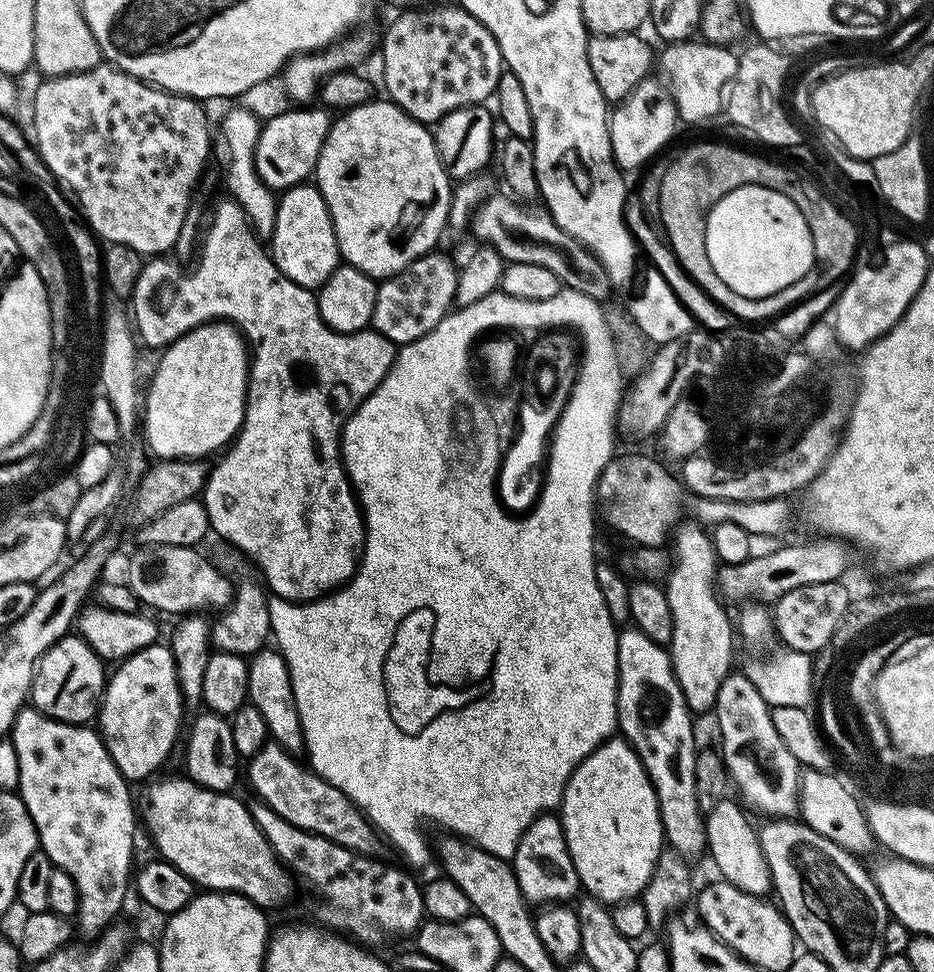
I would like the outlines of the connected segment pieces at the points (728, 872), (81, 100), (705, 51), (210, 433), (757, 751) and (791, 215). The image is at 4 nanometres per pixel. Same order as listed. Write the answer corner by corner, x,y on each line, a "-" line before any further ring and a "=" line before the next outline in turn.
725,798
718,802
714,810
704,817
704,829
708,835
707,851
712,851
712,860
723,879
730,881
738,890
746,890
748,894
767,897
773,891
770,866
762,854
762,846
757,829
752,828
748,816
732,801
=
100,63
97,68
85,72
75,72
65,76
50,76
39,81
36,93
32,96
32,132
36,151
44,159
44,165
52,171
53,177
65,184
63,187
78,201
79,211
87,225
101,241
108,244
121,244
138,250
145,257
152,258
157,254
168,254
173,251
178,242
178,234
182,230
184,221
189,219
188,207
192,204
192,191
204,172
204,163
208,160
214,148
214,136
208,133
208,116
204,113
205,105
201,101
193,100
191,96
177,96
174,92
165,92
154,84
131,76
128,72
121,72
119,68
107,63
=
696,43
668,44
665,52
658,56
658,68
664,71
663,79
668,91
672,93
672,101
676,103
676,115
688,124
712,120
719,112
721,115
726,104
726,89
738,70
738,56
731,47
=
227,322
199,324
163,349
161,356
142,400
147,451
157,461
198,460
231,445
248,401
250,348
243,335
=
733,671
723,680
722,687
718,692
714,717
718,720
720,732
720,753
728,771
729,779
737,786
743,798
762,815
770,818
790,818
799,809
800,777
802,766
794,754
790,753
774,728
772,711
758,688
750,682
747,675
741,671
=
742,186
726,198
722,198
708,212
708,220
704,223
706,238
706,254
710,258
710,266
714,266
714,274
718,274
721,285
733,292
736,298
766,298
770,294
778,294
778,290
786,290
786,286
797,284
809,275
812,264
817,263
814,242
810,238
810,226
806,226
806,218
802,218
802,210
786,198
786,194
778,194
778,190
770,190
766,186

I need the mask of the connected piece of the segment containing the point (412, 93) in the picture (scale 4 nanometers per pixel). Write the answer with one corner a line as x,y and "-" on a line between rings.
452,2
452,4
436,4
433,8
430,8
430,6
413,7
411,10
401,11
398,16
400,17
385,30
384,36
382,32
382,43
378,48
380,64
384,67
384,88
388,91
385,92
387,99
397,104
406,114
410,114
410,118
414,118
418,123
425,126
435,126
443,116
450,114
454,110
474,106
475,104
484,104
495,97
500,75
506,70
502,50
498,50
498,42
494,42
494,34
490,34
490,30
486,30
486,26
482,26
482,22
478,22
478,18
474,18
474,14
470,14
467,10
461,8
459,3

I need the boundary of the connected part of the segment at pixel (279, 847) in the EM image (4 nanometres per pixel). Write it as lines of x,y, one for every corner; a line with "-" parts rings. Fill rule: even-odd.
253,799
250,804
250,811
252,817
254,818
254,822
258,826
258,830
262,830
262,834
267,838
268,844
274,850
274,854
280,860
281,864
284,865
285,868
288,869
289,872
292,873
293,877
297,881
300,880
305,884
308,888
313,888
314,891
317,892
318,895
321,896
322,899
325,900
326,903
329,904
332,908
320,908
316,912
316,920
315,923
317,925
323,926
337,934
343,934
353,940
356,941
357,944
369,949
376,950
379,949
379,944
388,944
391,940
396,940
399,936
408,936
411,937
413,933
419,929
422,921
425,919
424,915
424,894
422,891
421,881
416,881
414,877
411,876
408,872
403,872
400,868
395,868
392,864
387,864
386,861
380,860
384,858
377,858
376,856
363,856
362,854
358,854
357,852
351,852
350,850
346,850
346,846
338,846
334,842
330,842
326,838
322,838
321,836
316,836
312,832
307,832
306,830
302,830
298,826
294,826
293,824
288,824
282,819
278,814
274,814
274,810
270,810
270,806
266,806
262,801

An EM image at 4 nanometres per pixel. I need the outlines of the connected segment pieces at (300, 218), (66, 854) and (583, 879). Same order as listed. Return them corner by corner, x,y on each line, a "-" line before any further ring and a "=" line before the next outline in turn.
315,183
295,184
279,197
270,243
270,255
278,270
298,286
319,290
330,278
342,257
328,207
=
25,706
20,709
20,713
14,718
10,739
14,750
18,750
18,770
20,771
18,795
22,798
22,802
26,806
26,810
30,814
30,818
36,827
39,851
48,855
53,868
66,870
66,874
70,874
70,878
74,878
74,882
80,888
80,905
75,914
75,919
78,921
78,924
80,920
81,926
88,932
93,931
92,933
95,933
97,930
103,930
119,917
116,915
119,914
120,907
123,906
124,899
127,898
128,892
130,896
130,877
134,872
134,867
132,868
132,847
136,844
138,812
134,807
134,792
132,796
131,790
128,789
131,788
129,781
125,780
124,775
118,770
118,766
114,766
114,758
110,758
110,754
104,745
104,740
95,727
58,722
54,718
42,714
34,707
=
605,740
576,767
558,815
581,889
609,906
637,899
650,882
666,841
656,791
627,740

